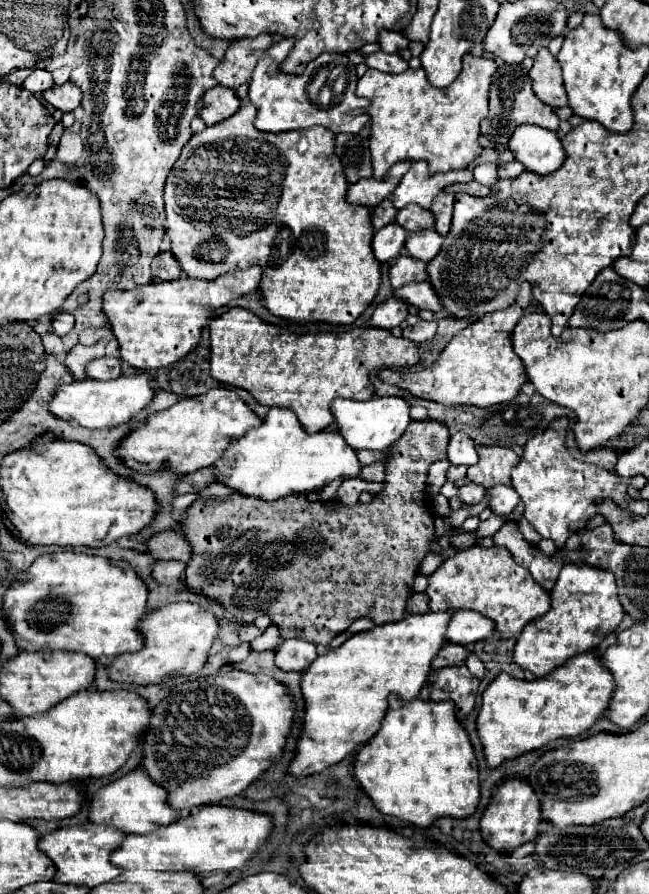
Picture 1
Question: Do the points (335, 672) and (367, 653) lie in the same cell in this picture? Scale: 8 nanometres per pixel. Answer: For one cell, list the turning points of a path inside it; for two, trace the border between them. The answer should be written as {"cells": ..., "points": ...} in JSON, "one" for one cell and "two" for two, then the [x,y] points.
{"cells":"one","points":[[351,663]]}

